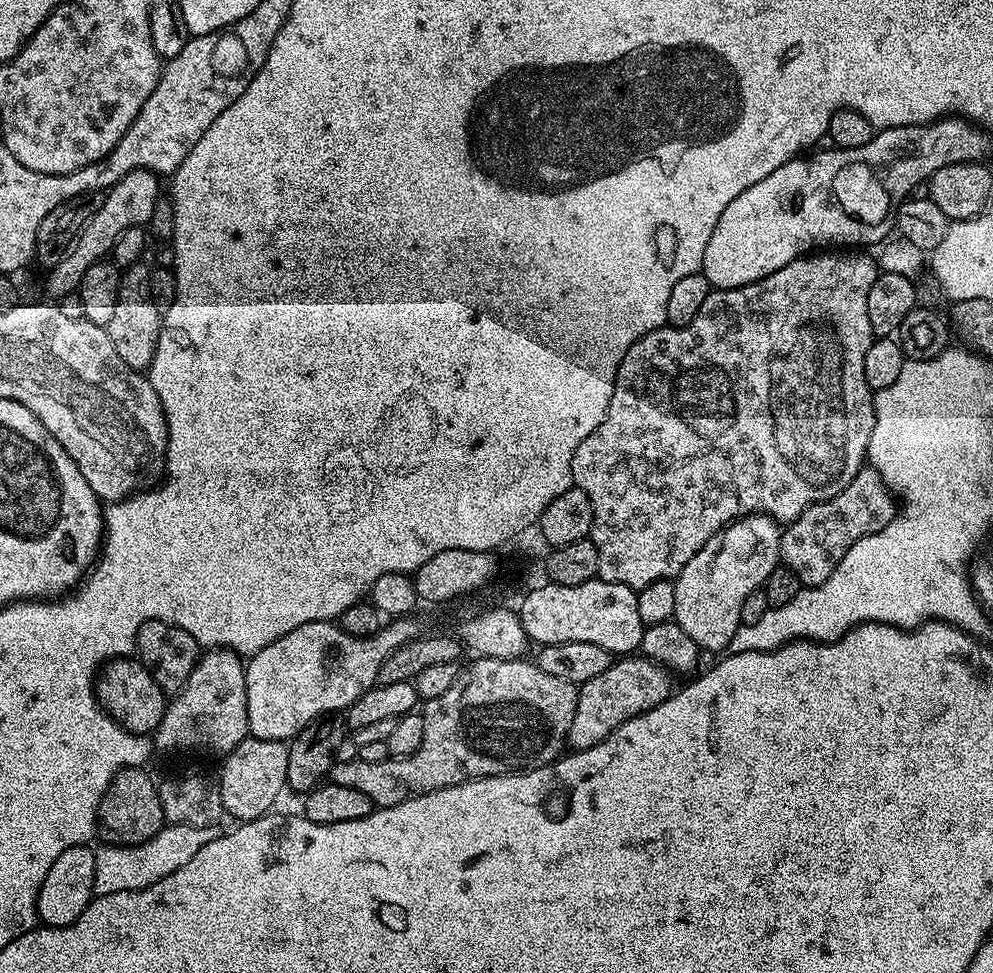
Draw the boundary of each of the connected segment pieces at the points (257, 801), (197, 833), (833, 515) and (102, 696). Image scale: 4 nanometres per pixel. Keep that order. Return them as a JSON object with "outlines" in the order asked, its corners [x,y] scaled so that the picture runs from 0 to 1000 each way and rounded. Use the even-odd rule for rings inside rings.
{"outlines":[[[[251,755],[245,763],[225,778],[222,789],[222,828],[227,836],[235,839],[235,844],[245,845],[259,843],[275,834],[282,813],[287,813],[288,783],[290,782],[290,765],[284,761],[265,761]]],[[[169,847],[161,852],[159,857],[155,857],[150,863],[142,867],[122,867],[112,865],[106,872],[96,873],[97,885],[95,886],[95,915],[94,922],[106,921],[107,919],[119,919],[123,915],[139,915],[167,902],[167,898],[175,898],[175,894],[180,894],[182,890],[187,890],[207,865],[216,865],[216,861],[224,858],[223,852],[218,849],[183,849],[182,847]]],[[[871,479],[848,508],[816,520],[787,546],[785,575],[789,583],[802,591],[809,603],[824,603],[840,590],[844,578],[852,573],[852,565],[856,565],[860,557],[891,543],[903,525],[900,511],[886,488],[878,480]]],[[[118,676],[108,679],[95,699],[97,718],[102,728],[127,752],[148,757],[156,753],[163,742],[167,727],[165,710],[155,701],[145,683],[137,676]]]]}

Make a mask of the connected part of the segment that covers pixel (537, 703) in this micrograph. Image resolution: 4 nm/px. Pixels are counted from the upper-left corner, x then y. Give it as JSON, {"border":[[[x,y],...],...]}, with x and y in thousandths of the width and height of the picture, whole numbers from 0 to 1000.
{"border":[[[489,674],[476,679],[472,687],[468,686],[464,690],[457,705],[453,705],[445,717],[437,717],[426,725],[425,767],[421,767],[415,777],[392,779],[386,785],[365,783],[362,779],[343,780],[334,786],[333,805],[362,812],[369,816],[369,820],[373,820],[379,830],[392,830],[418,818],[467,806],[471,802],[484,802],[487,798],[511,798],[533,789],[544,789],[561,780],[569,772],[574,742],[578,742],[578,730],[582,721],[581,704],[550,693],[550,689],[532,676],[503,678]]]}

